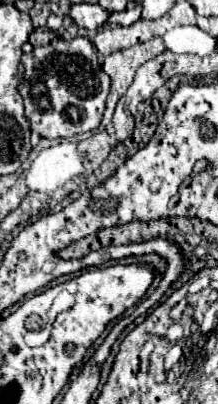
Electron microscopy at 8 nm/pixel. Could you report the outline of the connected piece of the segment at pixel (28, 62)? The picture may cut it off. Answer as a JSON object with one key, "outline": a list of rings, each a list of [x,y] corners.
{"outline":[[[85,36],[73,40],[59,38],[49,46],[35,48],[31,54],[23,54],[21,74],[25,82],[19,84],[19,92],[25,102],[25,116],[31,124],[31,132],[39,134],[41,138],[69,138],[81,132],[91,132],[101,124],[111,80],[101,70],[101,64],[97,60],[97,48]]]}

